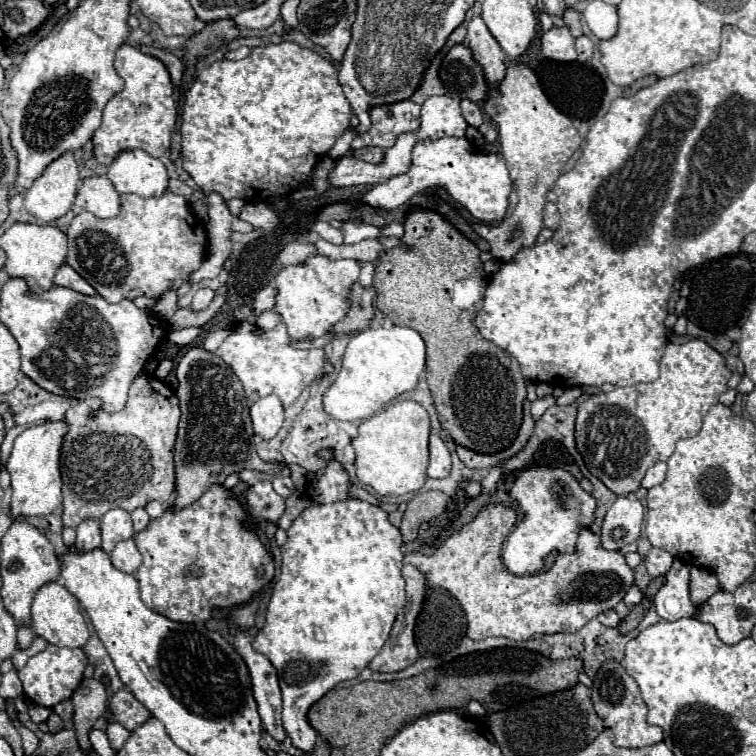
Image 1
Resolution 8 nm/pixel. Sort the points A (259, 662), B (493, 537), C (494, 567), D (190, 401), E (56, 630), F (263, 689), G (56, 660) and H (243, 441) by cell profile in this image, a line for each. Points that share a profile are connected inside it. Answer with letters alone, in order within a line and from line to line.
A F
B C
D H
E
G

